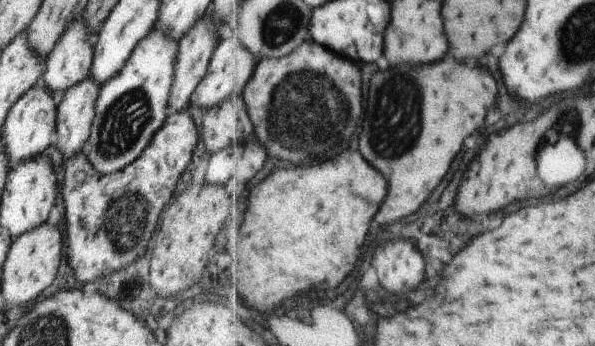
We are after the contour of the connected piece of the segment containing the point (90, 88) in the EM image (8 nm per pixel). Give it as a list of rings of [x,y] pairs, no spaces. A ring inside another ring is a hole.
[[[89,69],[82,80],[79,80],[76,84],[69,86],[65,90],[62,100],[60,100],[57,105],[54,145],[62,156],[64,156],[64,159],[78,151],[84,150],[84,144],[89,135],[92,117],[95,113],[95,100],[98,89],[99,84],[93,79]]]

